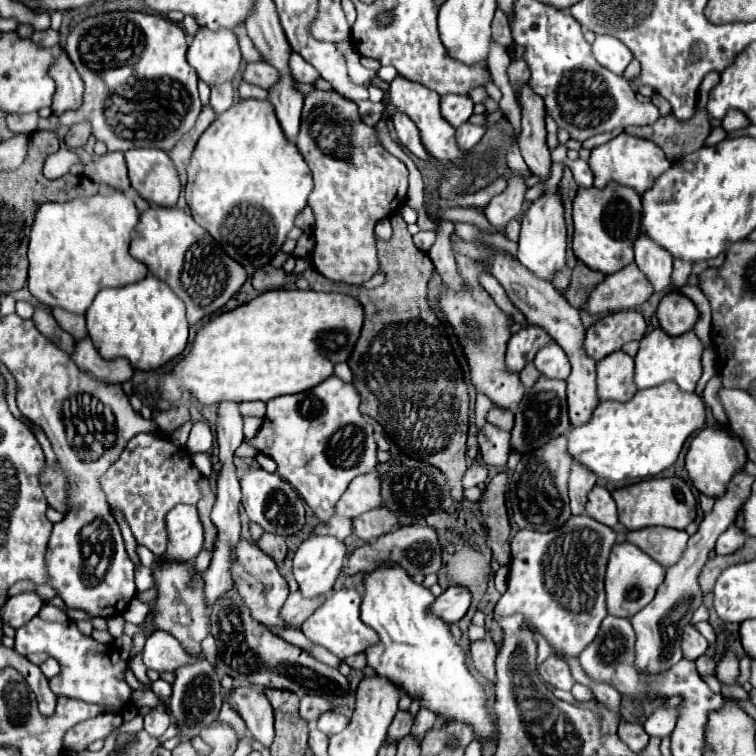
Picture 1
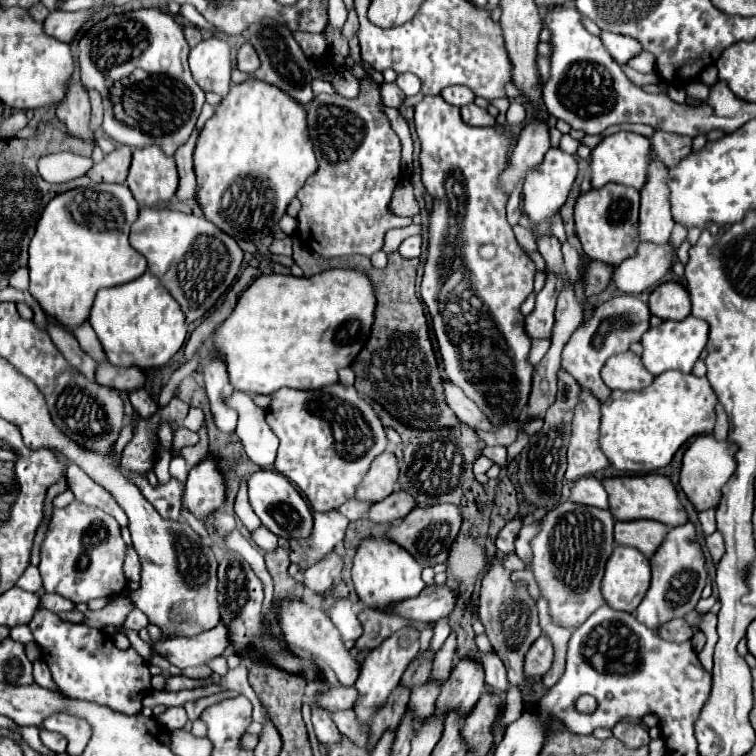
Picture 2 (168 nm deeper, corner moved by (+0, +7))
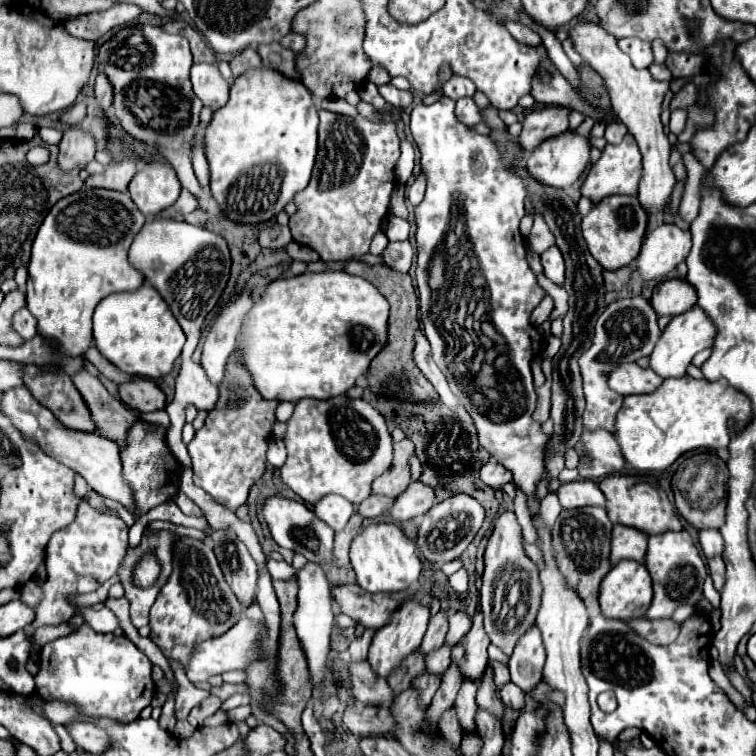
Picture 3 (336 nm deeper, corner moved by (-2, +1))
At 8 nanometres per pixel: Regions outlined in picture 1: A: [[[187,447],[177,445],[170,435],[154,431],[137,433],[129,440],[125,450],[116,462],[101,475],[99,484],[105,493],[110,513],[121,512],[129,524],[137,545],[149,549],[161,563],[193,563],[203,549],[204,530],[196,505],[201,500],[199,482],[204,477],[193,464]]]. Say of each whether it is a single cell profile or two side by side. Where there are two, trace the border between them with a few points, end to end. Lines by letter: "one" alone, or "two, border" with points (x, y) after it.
A: two, border (195, 506), (188, 503), (178, 503), (165, 515), (167, 542), (166, 548), (159, 558)

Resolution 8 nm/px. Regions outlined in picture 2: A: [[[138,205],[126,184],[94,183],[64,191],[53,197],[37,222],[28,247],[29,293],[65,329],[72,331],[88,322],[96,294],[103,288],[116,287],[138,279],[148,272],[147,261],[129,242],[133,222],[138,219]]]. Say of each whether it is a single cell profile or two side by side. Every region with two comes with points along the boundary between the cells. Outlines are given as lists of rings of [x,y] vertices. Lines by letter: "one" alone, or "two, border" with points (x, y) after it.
A: one

